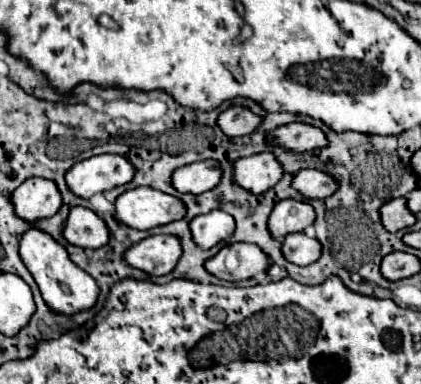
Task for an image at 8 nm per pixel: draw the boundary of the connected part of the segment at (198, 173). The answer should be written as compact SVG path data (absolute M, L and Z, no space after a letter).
M199 161L189 163L185 167L179 167L171 175L171 185L179 193L193 193L199 195L203 191L213 189L221 179L221 169L217 161Z

